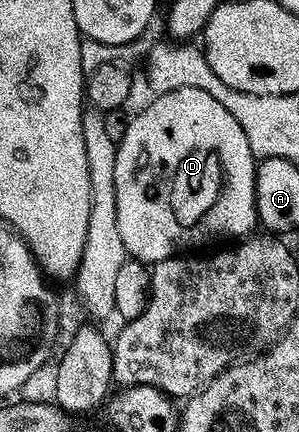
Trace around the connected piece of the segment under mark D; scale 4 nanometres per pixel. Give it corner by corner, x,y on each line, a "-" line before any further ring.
177,88
177,92
165,92
154,95
152,102
132,117
125,128
125,136
117,143
117,172
115,183
117,184
117,229
121,232
121,244
125,244
128,255
132,259
148,264
154,264
182,255
190,246
207,246
210,242
219,242
222,238
227,240
242,240
256,229
257,219
255,216
255,168
257,159
249,148
249,140
245,140
245,132
241,132
241,124
233,120
229,111
213,100
209,92
201,92
201,88

